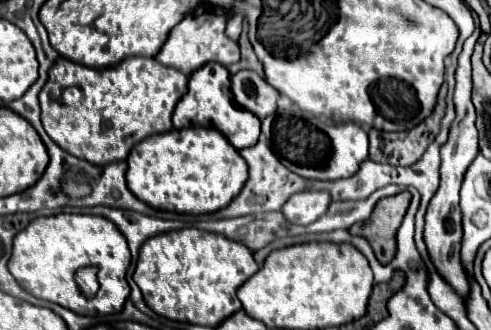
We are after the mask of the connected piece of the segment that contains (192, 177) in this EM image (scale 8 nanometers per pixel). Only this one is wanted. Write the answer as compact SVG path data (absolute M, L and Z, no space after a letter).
M187 127L151 135L133 147L127 157L127 185L147 205L175 213L213 213L227 207L245 181L249 169L239 151L217 129Z

